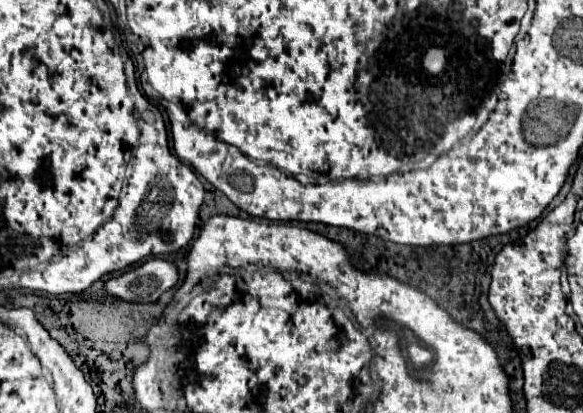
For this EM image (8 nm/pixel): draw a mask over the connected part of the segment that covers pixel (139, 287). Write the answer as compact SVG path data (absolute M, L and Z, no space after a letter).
M152 258L120 276L106 280L104 290L126 302L156 302L162 292L178 282L174 264Z

